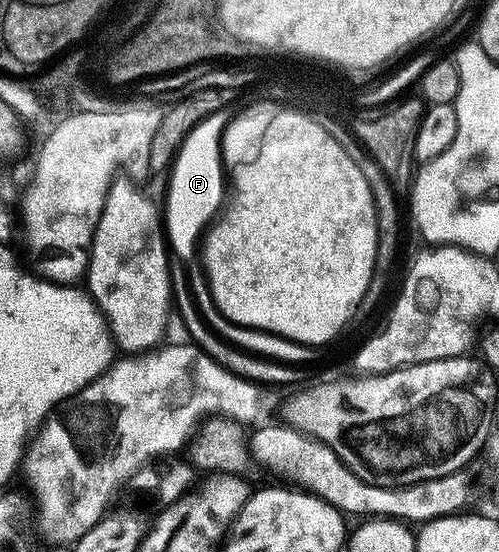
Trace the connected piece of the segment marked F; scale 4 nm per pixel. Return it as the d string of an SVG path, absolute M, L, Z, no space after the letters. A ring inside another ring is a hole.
M227 109L219 110L214 116L202 120L202 124L193 128L188 133L188 139L180 145L176 161L170 167L172 179L168 182L166 238L170 243L171 253L177 259L188 260L195 250L197 253L198 243L206 227L217 217L225 201L226 170L222 165L222 135L224 127L230 121L228 113ZM220 201L222 201L221 206Z

